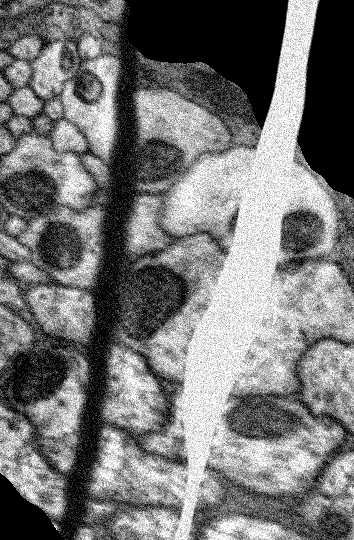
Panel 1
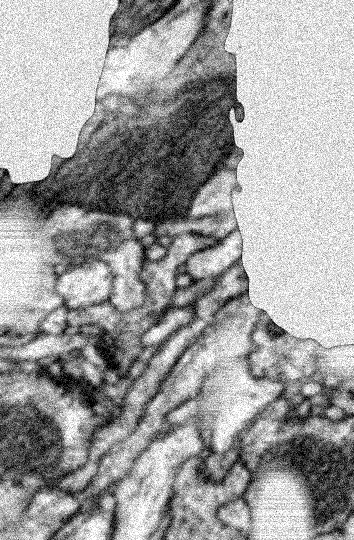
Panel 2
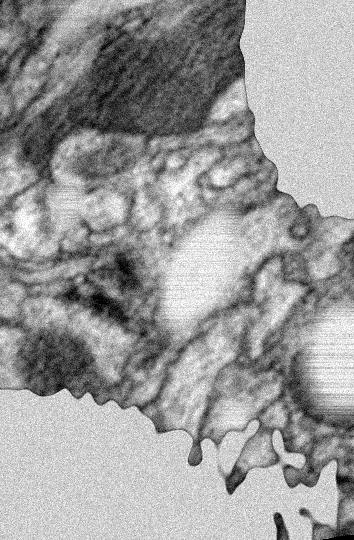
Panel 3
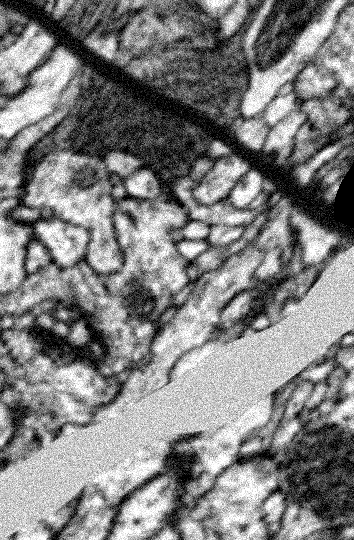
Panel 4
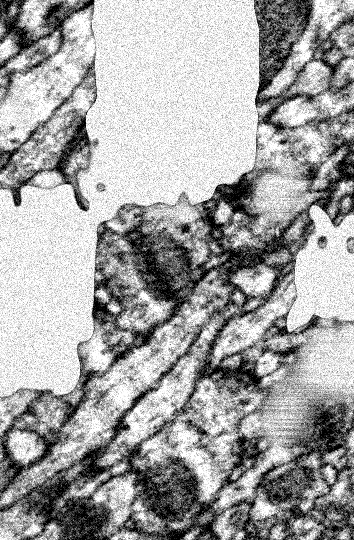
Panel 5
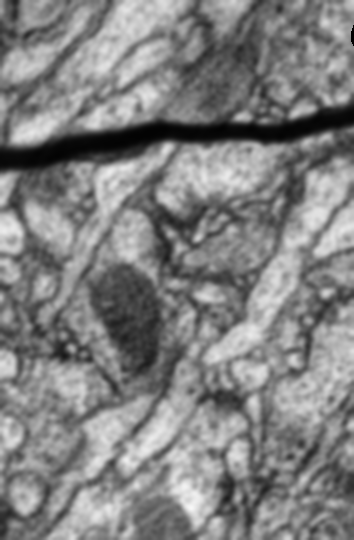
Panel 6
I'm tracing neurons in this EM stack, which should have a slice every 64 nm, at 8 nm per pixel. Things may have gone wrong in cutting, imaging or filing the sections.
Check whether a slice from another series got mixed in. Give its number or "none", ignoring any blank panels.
1

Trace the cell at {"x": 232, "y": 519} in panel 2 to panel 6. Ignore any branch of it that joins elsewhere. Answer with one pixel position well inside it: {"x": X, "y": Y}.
{"x": 237, "y": 456}

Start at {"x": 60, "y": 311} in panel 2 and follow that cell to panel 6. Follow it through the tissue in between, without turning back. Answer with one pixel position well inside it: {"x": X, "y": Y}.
{"x": 4, "y": 270}

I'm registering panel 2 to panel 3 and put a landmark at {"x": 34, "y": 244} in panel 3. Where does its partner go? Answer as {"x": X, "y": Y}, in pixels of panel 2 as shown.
{"x": 11, "y": 320}

